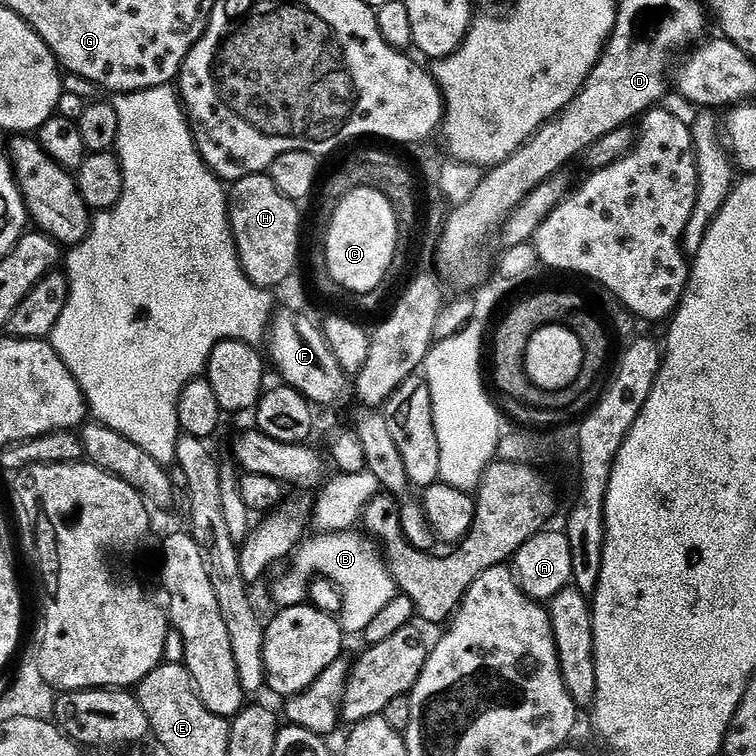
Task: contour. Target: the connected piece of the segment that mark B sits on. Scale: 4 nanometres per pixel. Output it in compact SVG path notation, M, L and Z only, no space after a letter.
M360 530L314 536L313 540L305 539L299 545L301 570L310 576L309 578L324 577L336 585L341 594L338 619L345 633L366 631L387 610L388 603L398 596L396 580L392 577L392 571L389 570L388 562L384 559L377 541Z

